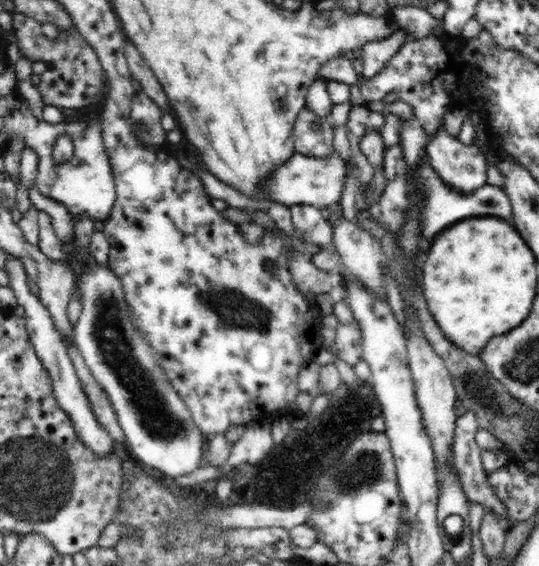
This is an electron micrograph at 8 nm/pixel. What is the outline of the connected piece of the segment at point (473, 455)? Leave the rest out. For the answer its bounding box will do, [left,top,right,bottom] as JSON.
[453,411,508,519]

